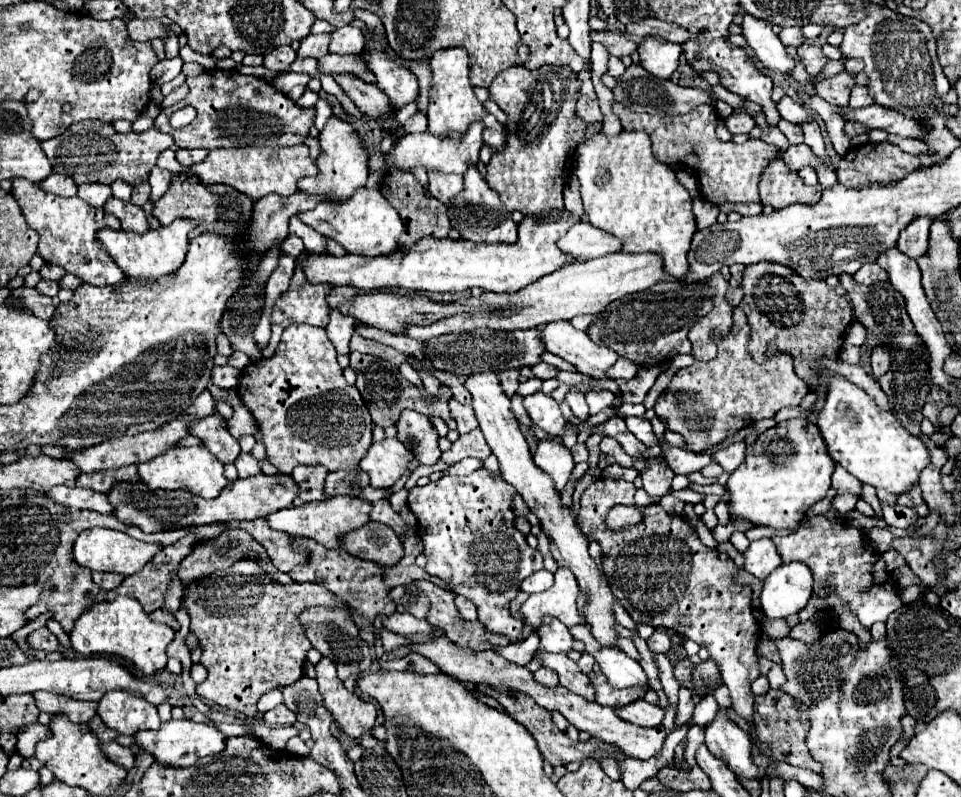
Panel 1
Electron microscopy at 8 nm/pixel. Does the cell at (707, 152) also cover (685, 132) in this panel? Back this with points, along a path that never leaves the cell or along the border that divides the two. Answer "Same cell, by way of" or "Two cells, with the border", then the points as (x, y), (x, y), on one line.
Same cell, by way of (695, 143)

